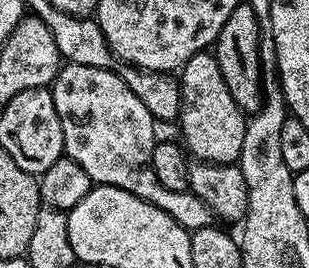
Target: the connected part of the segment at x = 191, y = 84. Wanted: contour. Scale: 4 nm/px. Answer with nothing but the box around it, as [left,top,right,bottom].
[179,52,247,165]

